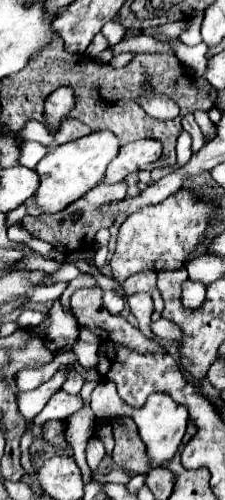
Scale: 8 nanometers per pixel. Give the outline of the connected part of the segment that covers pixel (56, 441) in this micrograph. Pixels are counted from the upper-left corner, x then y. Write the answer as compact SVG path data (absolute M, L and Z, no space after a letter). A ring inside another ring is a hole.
M46 421L44 425L44 439L52 445L60 445L64 447L64 423L62 421Z

